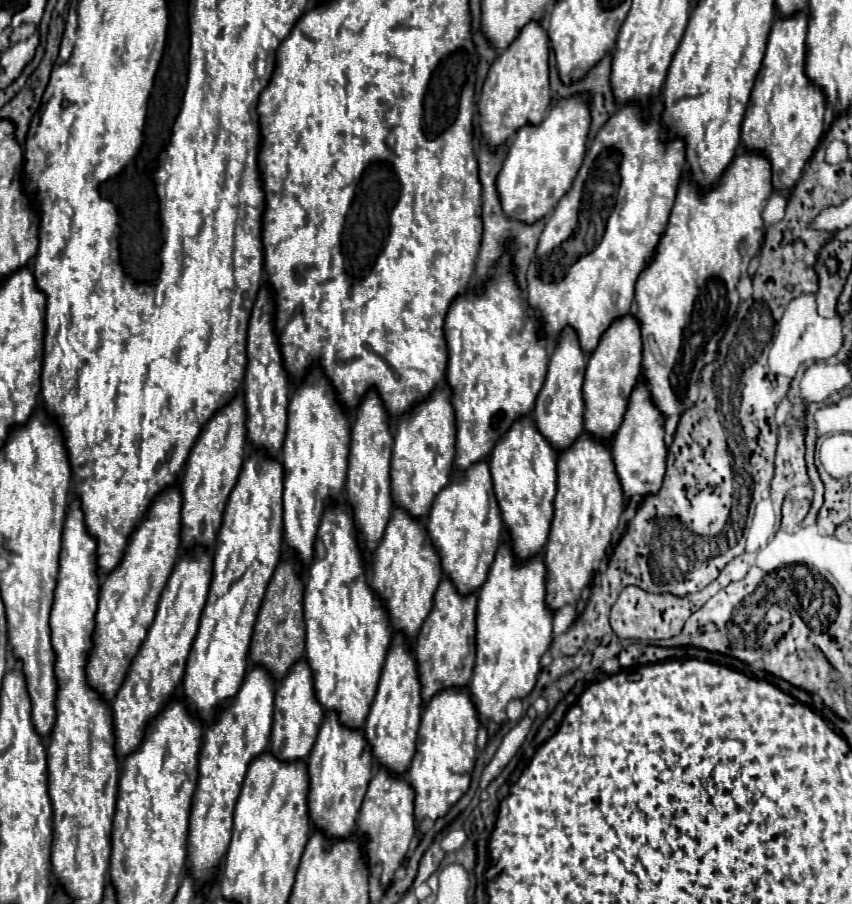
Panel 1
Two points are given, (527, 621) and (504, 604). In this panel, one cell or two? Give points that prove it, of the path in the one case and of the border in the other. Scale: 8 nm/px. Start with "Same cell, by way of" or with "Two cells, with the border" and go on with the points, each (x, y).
Same cell, by way of (514, 617)

